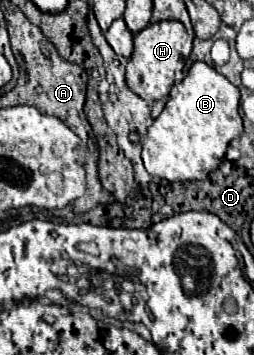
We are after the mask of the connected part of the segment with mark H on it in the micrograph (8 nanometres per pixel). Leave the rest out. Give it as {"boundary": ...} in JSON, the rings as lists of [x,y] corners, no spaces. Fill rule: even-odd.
{"boundary":[[[160,21],[148,25],[134,35],[134,53],[126,65],[126,85],[146,101],[166,99],[174,83],[176,69],[184,67],[184,59],[192,51],[192,39],[188,37],[180,21]]]}

